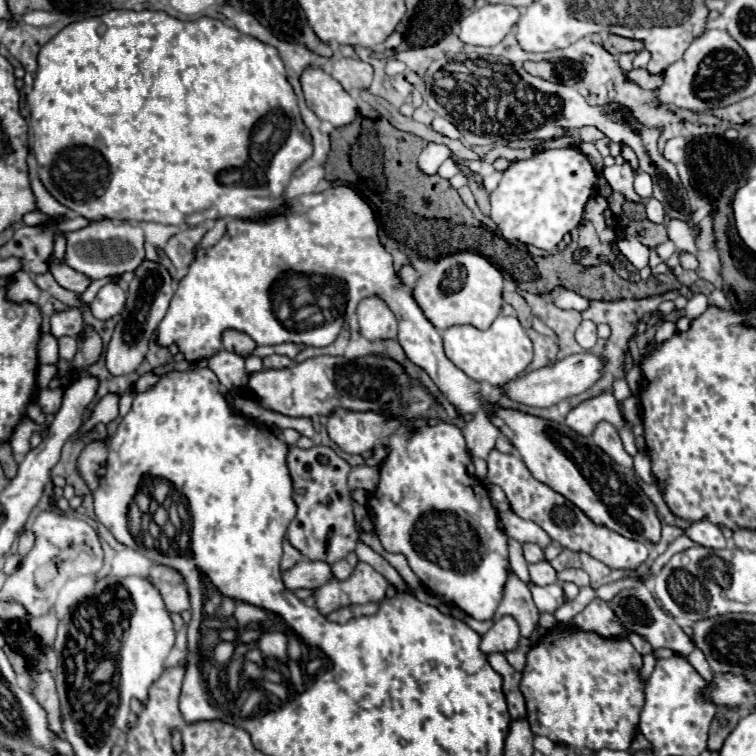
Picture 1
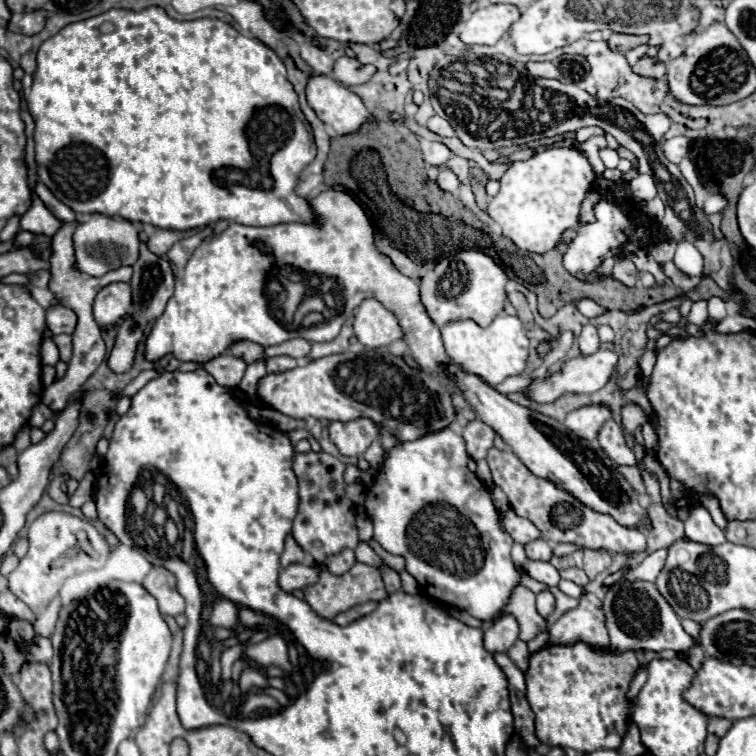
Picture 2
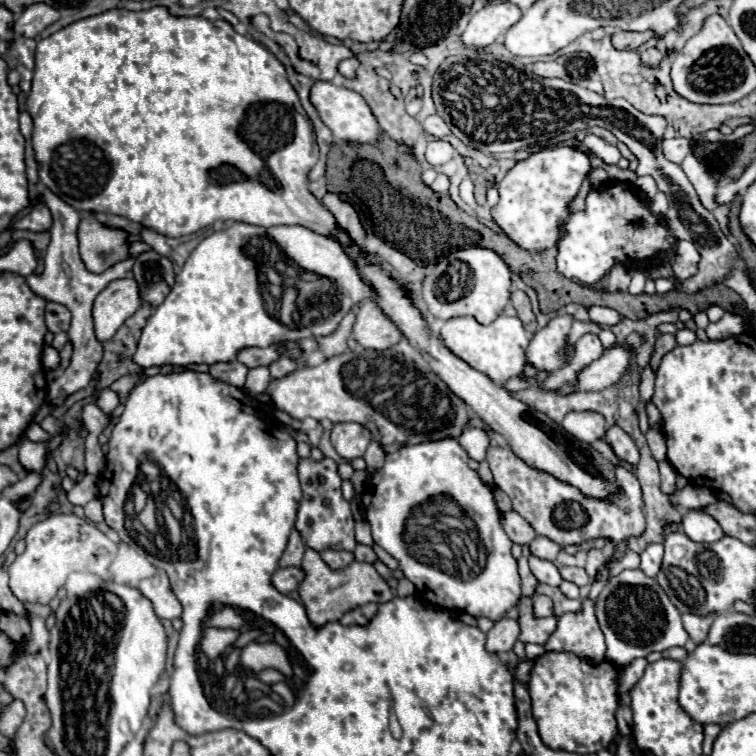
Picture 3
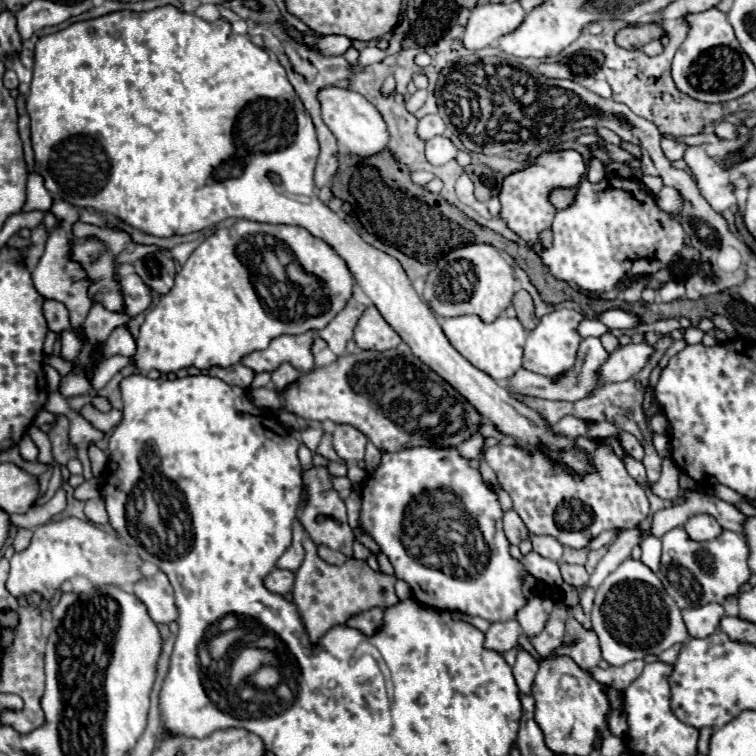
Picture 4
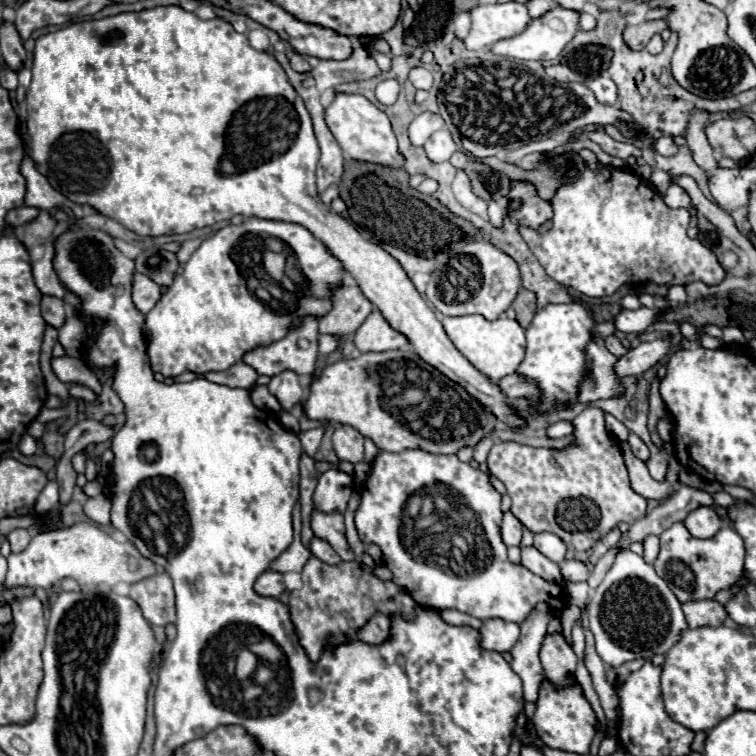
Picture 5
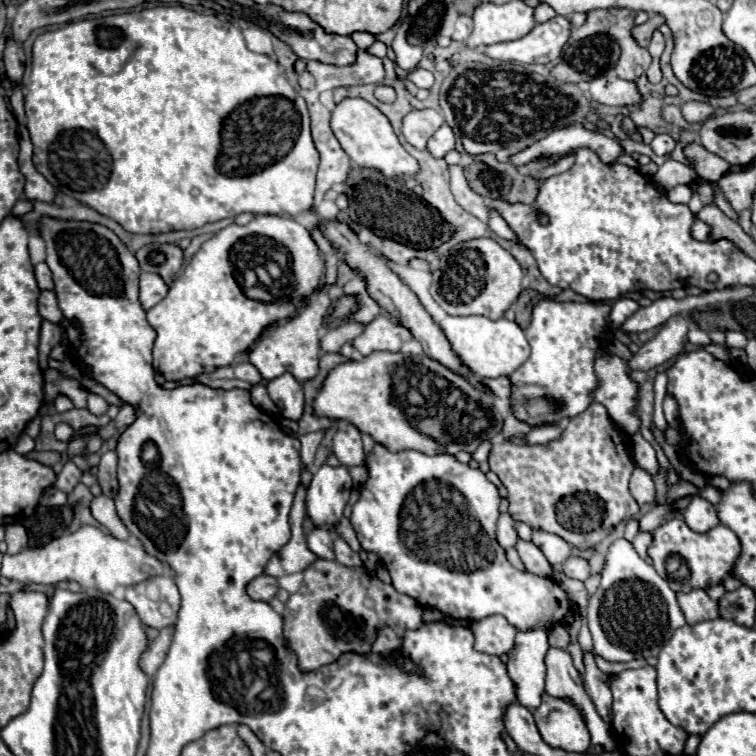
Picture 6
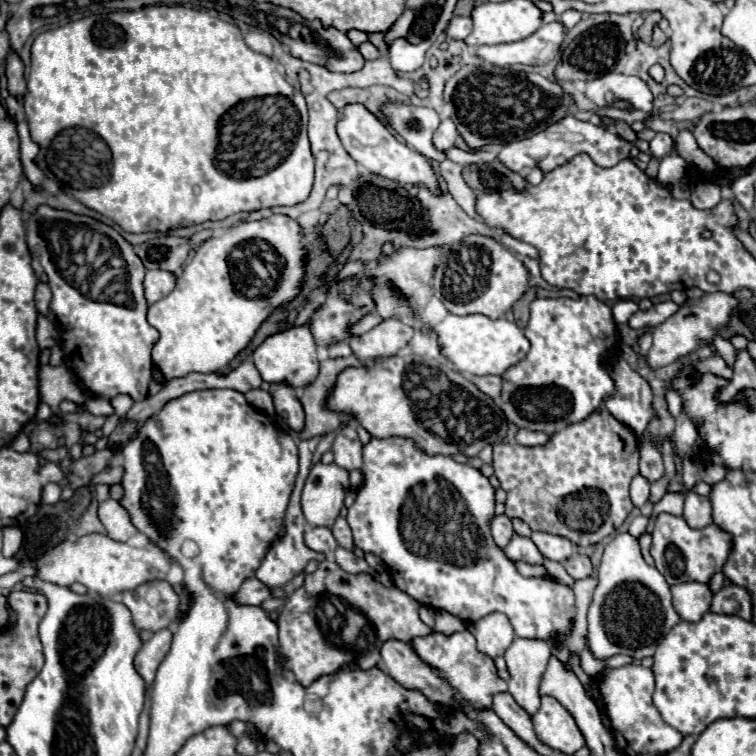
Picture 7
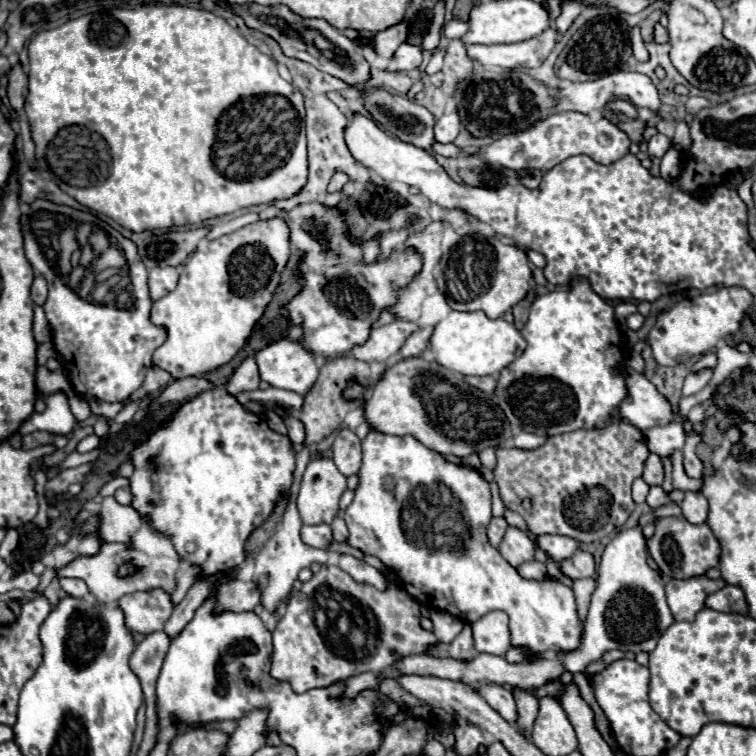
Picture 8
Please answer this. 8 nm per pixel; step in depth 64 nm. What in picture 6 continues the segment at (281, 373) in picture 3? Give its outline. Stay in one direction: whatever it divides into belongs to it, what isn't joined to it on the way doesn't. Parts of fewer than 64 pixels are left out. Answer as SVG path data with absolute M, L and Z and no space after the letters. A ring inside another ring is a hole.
M284 374L276 380L268 382L268 394L280 408L282 416L288 420L300 420L304 412L304 392L300 382L292 380L292 376Z

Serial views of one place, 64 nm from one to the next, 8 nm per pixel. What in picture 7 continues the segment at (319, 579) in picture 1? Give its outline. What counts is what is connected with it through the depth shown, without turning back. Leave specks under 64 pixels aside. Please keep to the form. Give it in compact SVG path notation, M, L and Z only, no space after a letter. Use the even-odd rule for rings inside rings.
M250 578L250 580L244 580L244 584L240 586L240 590L238 590L232 598L236 600L236 604L258 606L258 604L262 604L268 596L270 596L268 588L264 588L264 584L260 584L260 580Z

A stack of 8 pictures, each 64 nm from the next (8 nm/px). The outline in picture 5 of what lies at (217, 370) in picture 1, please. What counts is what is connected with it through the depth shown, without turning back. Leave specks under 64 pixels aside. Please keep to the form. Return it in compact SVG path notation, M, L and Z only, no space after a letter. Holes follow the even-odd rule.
M238 362L234 366L230 366L228 370L222 372L208 372L204 376L206 380L214 382L214 384L222 384L228 388L252 388L256 384L256 370L244 362Z

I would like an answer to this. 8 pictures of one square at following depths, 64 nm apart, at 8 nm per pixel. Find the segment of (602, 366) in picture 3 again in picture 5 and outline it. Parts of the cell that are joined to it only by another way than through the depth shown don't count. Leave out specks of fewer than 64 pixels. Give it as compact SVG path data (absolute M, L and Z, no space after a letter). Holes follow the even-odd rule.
M670 334L654 340L654 342L640 342L636 348L630 348L626 356L618 358L616 368L620 368L620 376L642 374L648 368L656 366L664 356L670 354Z

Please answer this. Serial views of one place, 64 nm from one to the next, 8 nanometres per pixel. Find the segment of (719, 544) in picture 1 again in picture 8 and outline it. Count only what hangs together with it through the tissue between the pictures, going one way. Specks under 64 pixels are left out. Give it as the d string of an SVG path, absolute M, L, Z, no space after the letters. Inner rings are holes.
M686 492L680 504L682 516L692 524L704 524L708 516L708 500L700 492Z

